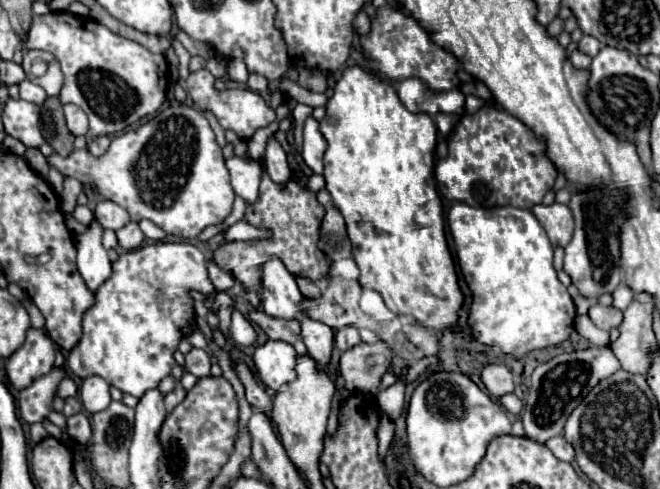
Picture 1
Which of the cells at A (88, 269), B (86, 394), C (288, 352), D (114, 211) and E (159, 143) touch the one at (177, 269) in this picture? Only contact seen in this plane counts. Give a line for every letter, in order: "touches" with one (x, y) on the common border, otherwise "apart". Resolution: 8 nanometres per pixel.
A: touches (107, 279)
B: touches (97, 376)
C: apart
D: apart
E: touches (184, 240)

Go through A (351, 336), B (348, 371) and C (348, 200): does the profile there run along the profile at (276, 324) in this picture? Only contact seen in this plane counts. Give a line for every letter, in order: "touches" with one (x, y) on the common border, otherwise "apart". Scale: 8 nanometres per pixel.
A: apart
B: apart
C: apart

